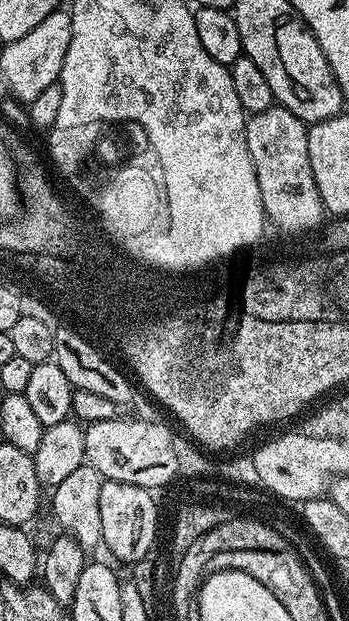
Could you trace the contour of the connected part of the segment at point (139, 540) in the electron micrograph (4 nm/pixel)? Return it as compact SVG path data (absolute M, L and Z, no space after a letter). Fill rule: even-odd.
M103 480L100 487L100 527L102 528L102 545L107 549L113 560L145 562L151 556L150 548L158 537L158 505L154 502L155 494L144 487L136 487L132 483Z

